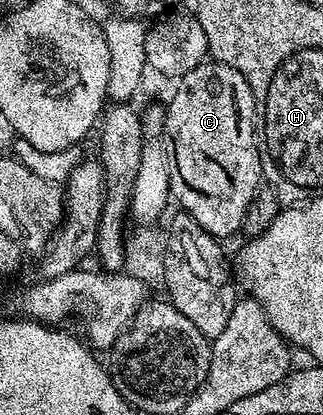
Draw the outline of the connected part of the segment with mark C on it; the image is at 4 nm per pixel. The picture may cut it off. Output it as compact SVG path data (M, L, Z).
M205 61L179 80L180 88L166 103L163 134L170 144L172 170L170 191L181 203L183 214L194 217L206 233L227 240L227 235L241 230L247 210L262 186L264 165L262 147L258 142L258 104L246 77L237 67L222 61Z

